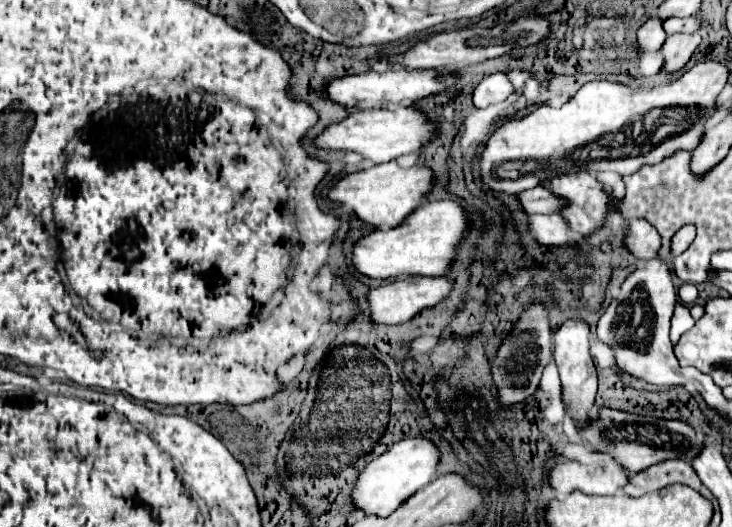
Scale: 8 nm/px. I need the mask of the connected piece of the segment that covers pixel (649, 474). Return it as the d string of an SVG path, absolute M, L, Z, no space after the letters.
M668 460L664 464L656 464L652 468L640 472L640 474L644 474L644 478L638 476L636 482L628 484L628 488L624 488L626 494L642 496L646 492L654 492L654 490L660 490L670 484L686 484L686 486L692 486L694 490L698 490L702 496L708 496L716 504L714 494L700 482L692 464L688 464L684 460Z

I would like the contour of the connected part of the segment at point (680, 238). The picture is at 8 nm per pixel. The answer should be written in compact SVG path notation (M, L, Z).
M682 228L674 238L672 238L672 252L684 252L684 248L694 240L694 228Z

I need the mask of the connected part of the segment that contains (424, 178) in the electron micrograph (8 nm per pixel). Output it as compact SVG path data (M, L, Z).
M386 162L346 176L334 190L330 190L330 200L352 210L360 220L370 222L376 228L394 228L428 200L432 184L434 174L428 166L402 168L396 162Z

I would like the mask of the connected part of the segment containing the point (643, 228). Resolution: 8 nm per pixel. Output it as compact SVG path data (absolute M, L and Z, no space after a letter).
M630 220L624 244L636 258L656 258L656 252L660 248L660 236L648 222Z

